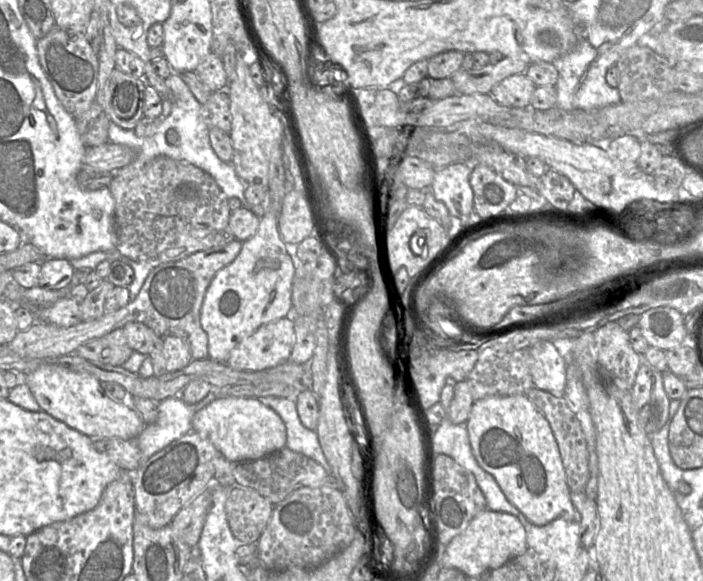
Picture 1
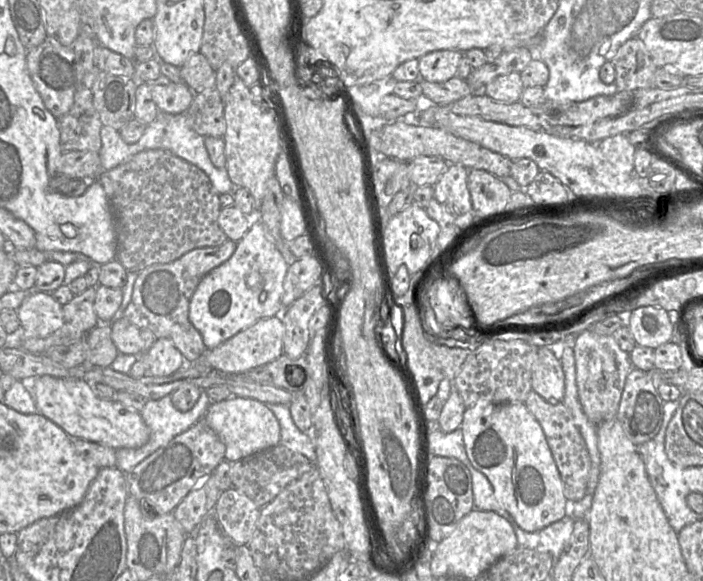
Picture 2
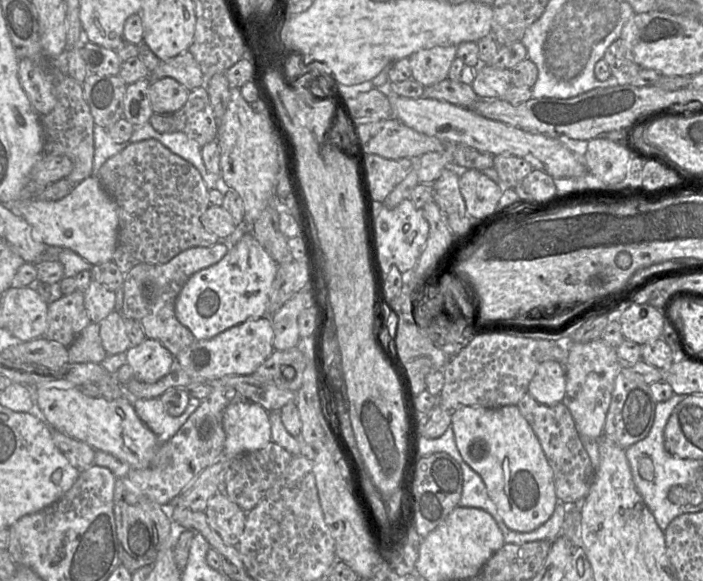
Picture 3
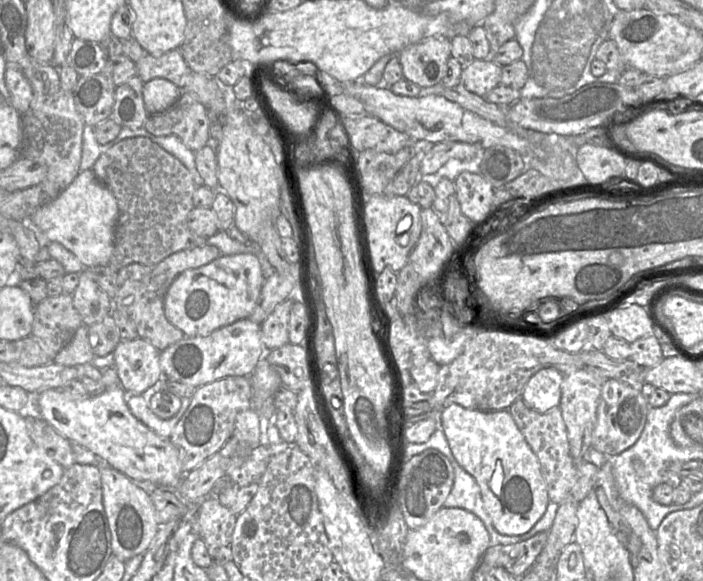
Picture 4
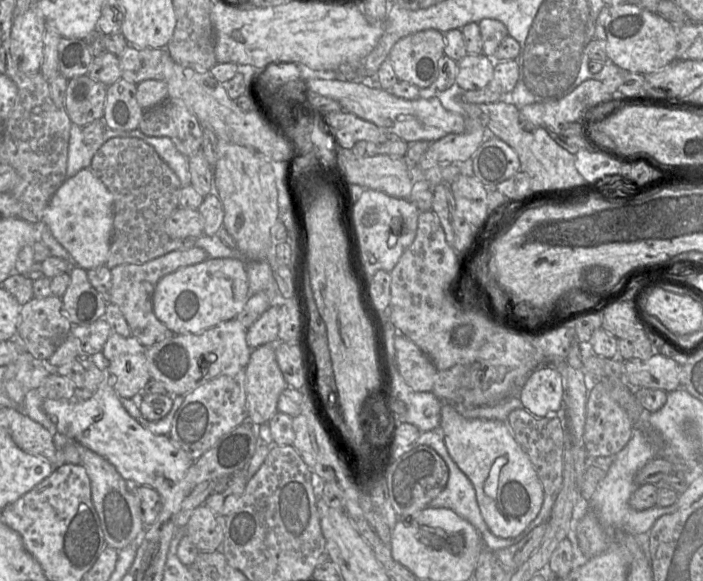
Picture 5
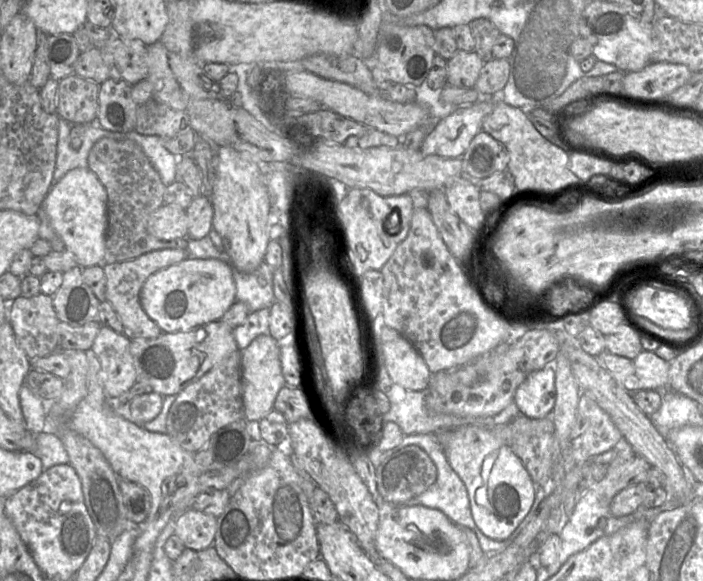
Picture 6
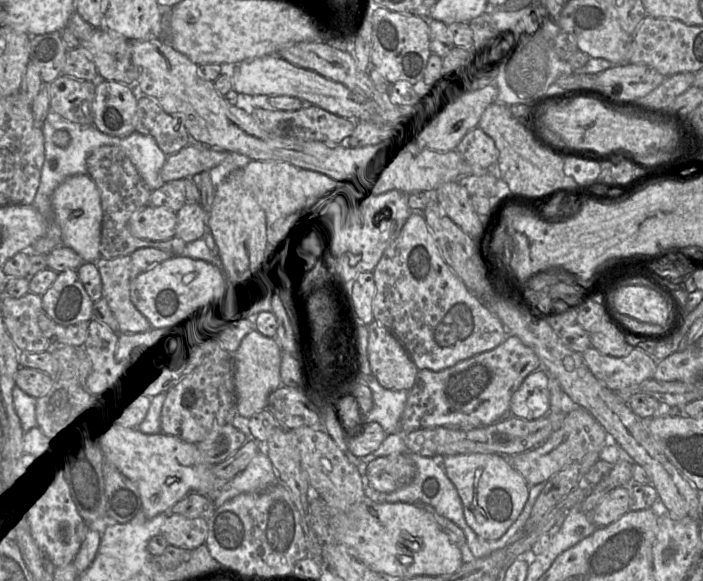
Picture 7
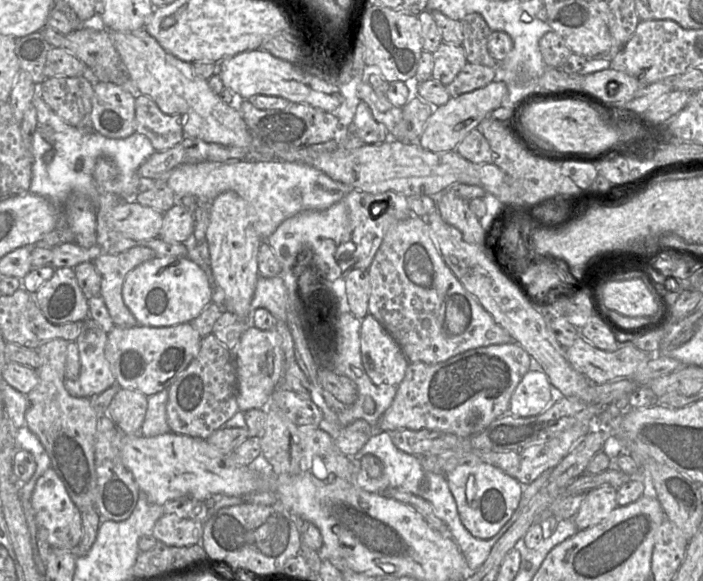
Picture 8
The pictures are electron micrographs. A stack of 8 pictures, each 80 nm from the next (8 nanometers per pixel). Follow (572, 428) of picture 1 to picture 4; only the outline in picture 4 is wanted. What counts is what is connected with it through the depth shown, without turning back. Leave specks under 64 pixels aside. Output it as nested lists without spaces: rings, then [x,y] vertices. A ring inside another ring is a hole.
[[[518,398],[511,405],[509,411],[539,460],[541,472],[547,485],[549,500],[560,504],[569,496],[572,496],[580,504],[595,485],[600,468],[588,461],[575,461],[573,459],[570,452],[567,427],[560,407],[541,413],[527,406],[522,398]]]

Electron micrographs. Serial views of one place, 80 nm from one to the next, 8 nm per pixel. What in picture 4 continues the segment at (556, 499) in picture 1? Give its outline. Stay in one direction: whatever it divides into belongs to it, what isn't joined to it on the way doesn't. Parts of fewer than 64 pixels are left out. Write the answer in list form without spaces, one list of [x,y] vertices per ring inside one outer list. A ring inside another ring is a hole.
[[[452,404],[441,413],[441,427],[457,462],[476,480],[486,512],[497,532],[522,535],[530,531],[550,502],[535,453],[509,410],[470,410]]]

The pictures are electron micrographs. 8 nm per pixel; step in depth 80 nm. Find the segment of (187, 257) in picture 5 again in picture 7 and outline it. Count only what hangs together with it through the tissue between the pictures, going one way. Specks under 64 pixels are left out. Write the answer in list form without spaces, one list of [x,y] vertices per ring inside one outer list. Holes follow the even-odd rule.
[[[139,248],[129,255],[107,259],[100,257],[96,266],[102,279],[102,298],[104,298],[114,313],[120,332],[143,332],[153,328],[148,319],[136,308],[130,296],[132,281],[142,272],[174,256],[169,252],[156,248]]]

